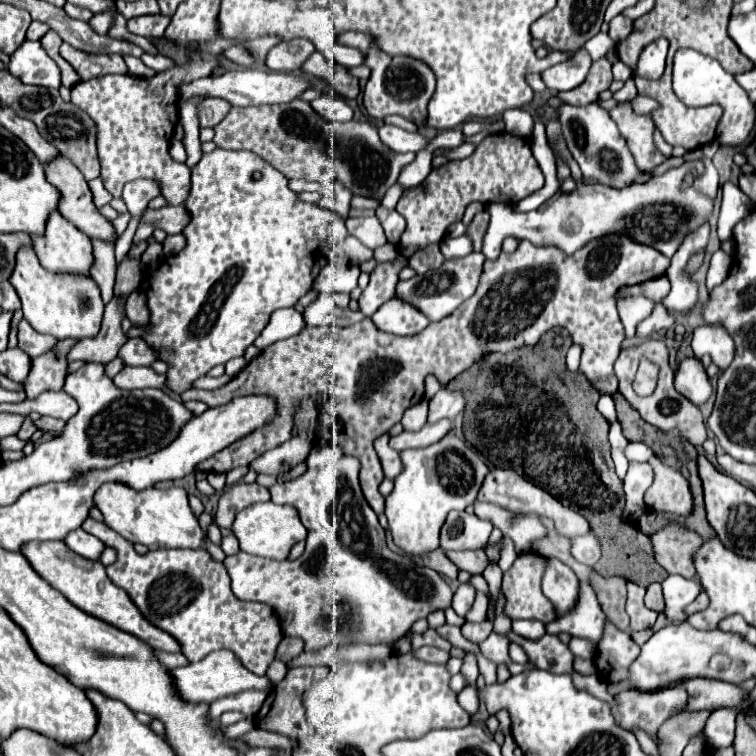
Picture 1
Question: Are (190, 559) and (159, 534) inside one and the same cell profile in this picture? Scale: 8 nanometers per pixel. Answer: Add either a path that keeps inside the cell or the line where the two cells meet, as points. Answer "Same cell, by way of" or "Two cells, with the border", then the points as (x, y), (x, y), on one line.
Two cells, with the border (149, 551), (161, 549), (202, 549), (208, 552), (209, 557), (212, 557), (217, 563), (223, 563)

